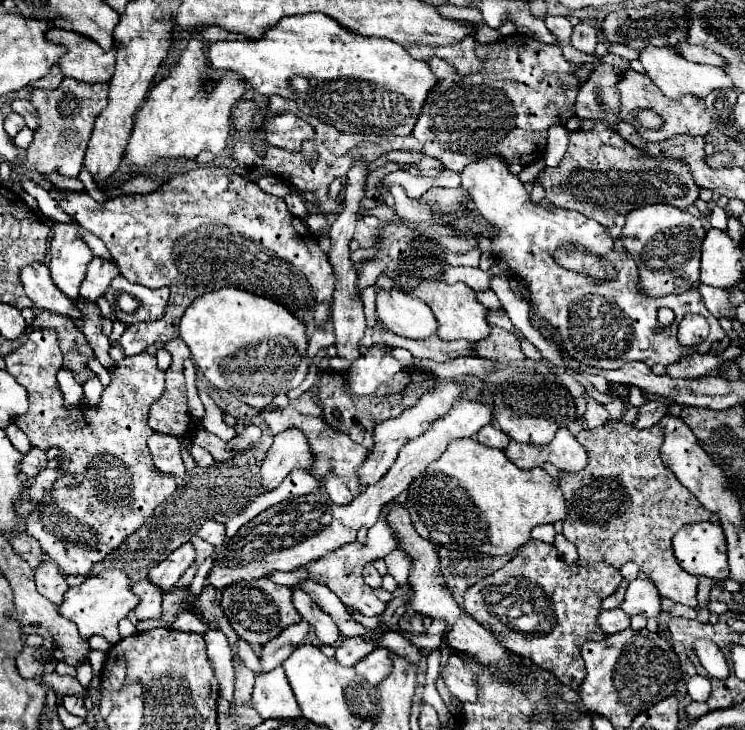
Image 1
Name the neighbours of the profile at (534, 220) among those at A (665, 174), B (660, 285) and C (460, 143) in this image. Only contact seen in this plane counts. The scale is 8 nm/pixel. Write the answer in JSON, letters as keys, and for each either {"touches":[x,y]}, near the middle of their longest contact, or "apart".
{"A":{"touches":[577,212]},"B":{"touches":[639,276]},"C":{"touches":[487,156]}}

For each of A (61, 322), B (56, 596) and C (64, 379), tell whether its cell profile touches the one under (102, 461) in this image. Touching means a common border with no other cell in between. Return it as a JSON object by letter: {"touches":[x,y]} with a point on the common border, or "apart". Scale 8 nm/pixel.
{"A":{"touches":[56,341]},"B":{"touches":[56,563]},"C":{"touches":[63,394]}}

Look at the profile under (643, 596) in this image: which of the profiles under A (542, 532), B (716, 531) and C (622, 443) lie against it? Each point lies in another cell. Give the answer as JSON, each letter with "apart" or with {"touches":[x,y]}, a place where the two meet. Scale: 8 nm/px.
{"A":"apart","B":"apart","C":{"touches":[655,586]}}

